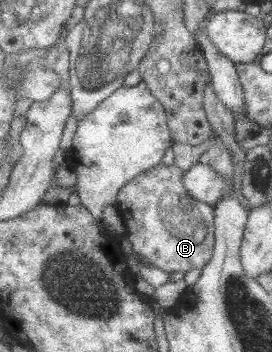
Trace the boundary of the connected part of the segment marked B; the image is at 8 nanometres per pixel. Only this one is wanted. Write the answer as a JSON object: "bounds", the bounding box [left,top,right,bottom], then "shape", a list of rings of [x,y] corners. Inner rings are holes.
{"bounds":[114,163,214,273],"shape":[[[159,163],[158,165],[152,166],[151,168],[145,169],[143,172],[136,174],[130,181],[125,183],[119,190],[116,196],[116,202],[114,204],[116,210],[118,211],[118,215],[122,220],[122,224],[124,226],[123,237],[131,243],[131,251],[133,253],[137,253],[138,256],[141,256],[149,263],[149,265],[155,266],[160,270],[163,270],[167,273],[173,272],[182,272],[186,273],[193,269],[200,269],[209,261],[213,251],[214,245],[214,208],[213,206],[209,206],[204,202],[195,200],[192,196],[189,196],[189,192],[185,190],[185,187],[182,186],[182,173],[181,168],[178,168],[175,163],[171,165],[165,165],[163,163]]]}

